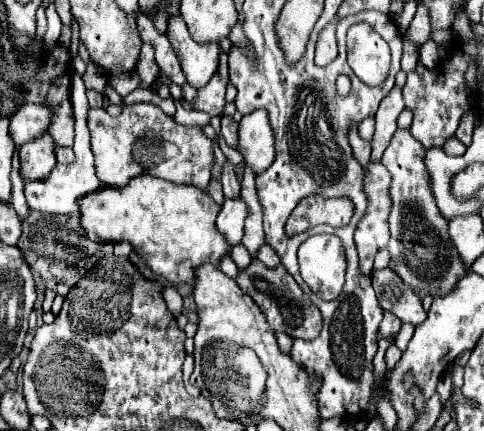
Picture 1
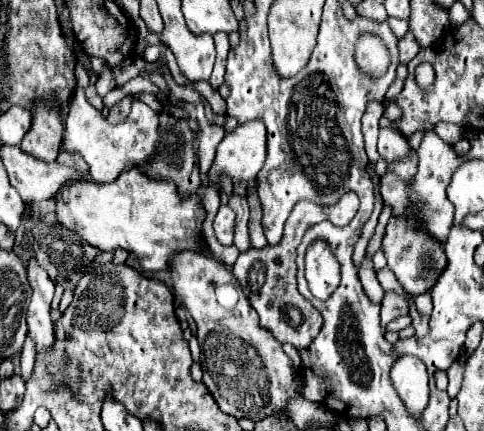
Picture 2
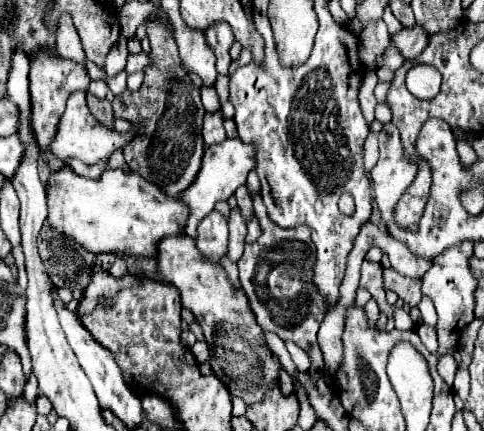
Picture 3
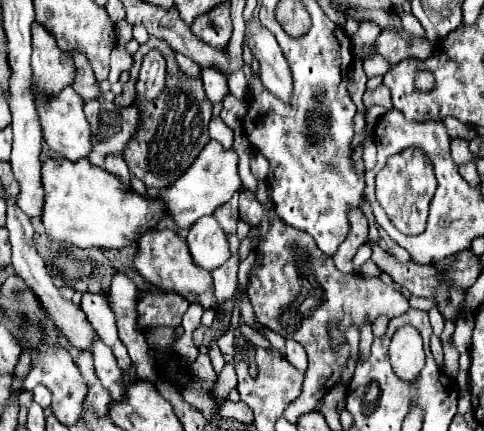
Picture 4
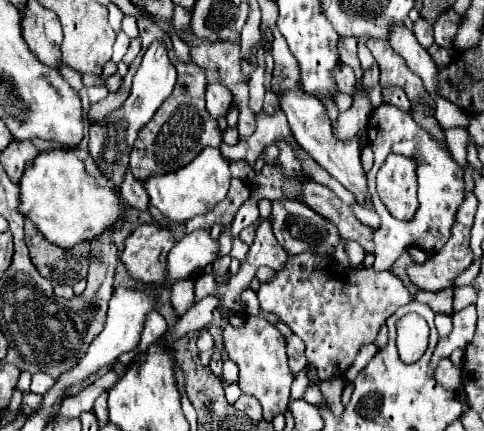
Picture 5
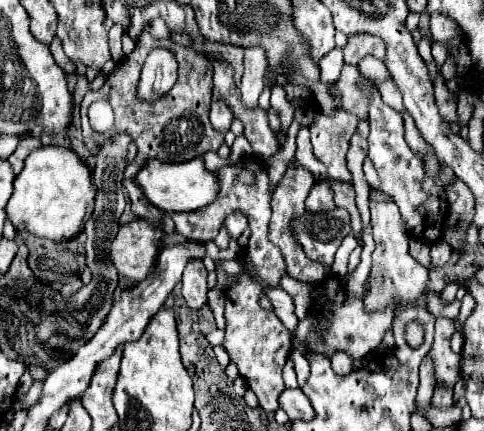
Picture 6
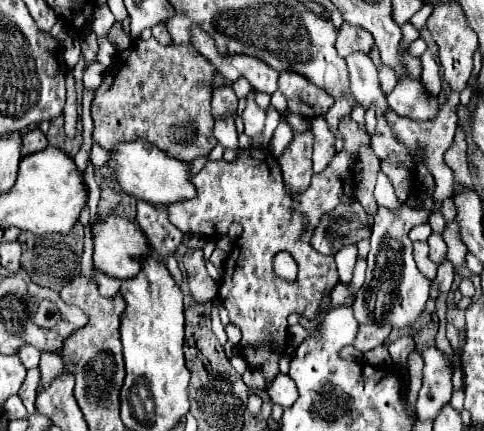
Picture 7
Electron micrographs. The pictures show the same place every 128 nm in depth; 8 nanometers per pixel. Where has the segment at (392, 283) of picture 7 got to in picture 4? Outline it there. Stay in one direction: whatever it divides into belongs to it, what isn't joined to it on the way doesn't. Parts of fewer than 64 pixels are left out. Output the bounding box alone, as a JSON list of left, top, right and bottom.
[246,20,292,102]

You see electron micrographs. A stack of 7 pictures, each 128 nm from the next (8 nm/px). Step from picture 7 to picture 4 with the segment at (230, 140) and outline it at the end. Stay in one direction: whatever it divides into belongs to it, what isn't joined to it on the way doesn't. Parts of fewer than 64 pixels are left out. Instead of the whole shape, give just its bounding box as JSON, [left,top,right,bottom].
[202,68,230,104]

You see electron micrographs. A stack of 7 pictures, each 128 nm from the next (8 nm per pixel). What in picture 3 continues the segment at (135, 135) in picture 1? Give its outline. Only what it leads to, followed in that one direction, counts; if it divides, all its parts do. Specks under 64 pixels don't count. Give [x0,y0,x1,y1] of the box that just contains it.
[50,90,136,164]

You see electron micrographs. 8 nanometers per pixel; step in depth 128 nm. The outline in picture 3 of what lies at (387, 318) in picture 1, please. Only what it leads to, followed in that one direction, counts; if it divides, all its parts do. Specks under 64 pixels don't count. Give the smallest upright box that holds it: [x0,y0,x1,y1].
[384,268,422,306]

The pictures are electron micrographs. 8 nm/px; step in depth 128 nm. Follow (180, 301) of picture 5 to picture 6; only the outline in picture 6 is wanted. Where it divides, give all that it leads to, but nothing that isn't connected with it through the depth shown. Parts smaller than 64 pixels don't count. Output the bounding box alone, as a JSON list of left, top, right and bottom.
[182,258,208,310]

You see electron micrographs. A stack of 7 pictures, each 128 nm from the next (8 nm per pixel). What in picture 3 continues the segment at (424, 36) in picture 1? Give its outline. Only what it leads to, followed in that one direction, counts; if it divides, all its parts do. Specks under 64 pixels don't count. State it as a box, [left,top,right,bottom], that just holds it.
[382,46,404,70]

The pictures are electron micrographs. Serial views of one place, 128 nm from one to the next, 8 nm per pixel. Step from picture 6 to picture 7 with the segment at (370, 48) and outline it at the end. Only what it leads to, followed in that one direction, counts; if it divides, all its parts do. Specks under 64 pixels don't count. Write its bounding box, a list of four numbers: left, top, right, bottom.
[336,22,374,58]

